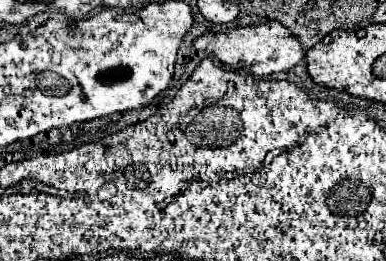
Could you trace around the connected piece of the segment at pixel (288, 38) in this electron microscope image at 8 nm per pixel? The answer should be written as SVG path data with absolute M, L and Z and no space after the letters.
M268 21L262 25L250 25L250 27L234 27L226 33L220 33L218 37L222 37L222 35L226 39L216 41L216 51L218 51L220 59L224 63L228 63L230 67L242 69L256 77L266 77L266 75L278 73L282 69L280 65L298 65L306 57L306 51L302 49L302 45L294 37L294 33L278 21Z

